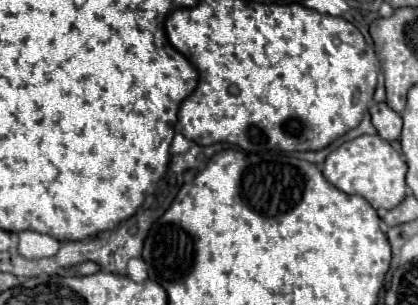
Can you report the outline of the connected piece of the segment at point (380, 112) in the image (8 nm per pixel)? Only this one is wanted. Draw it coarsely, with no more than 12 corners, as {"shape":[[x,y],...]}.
{"shape":[[385,101],[371,105],[371,121],[385,141],[401,135],[401,115]]}

